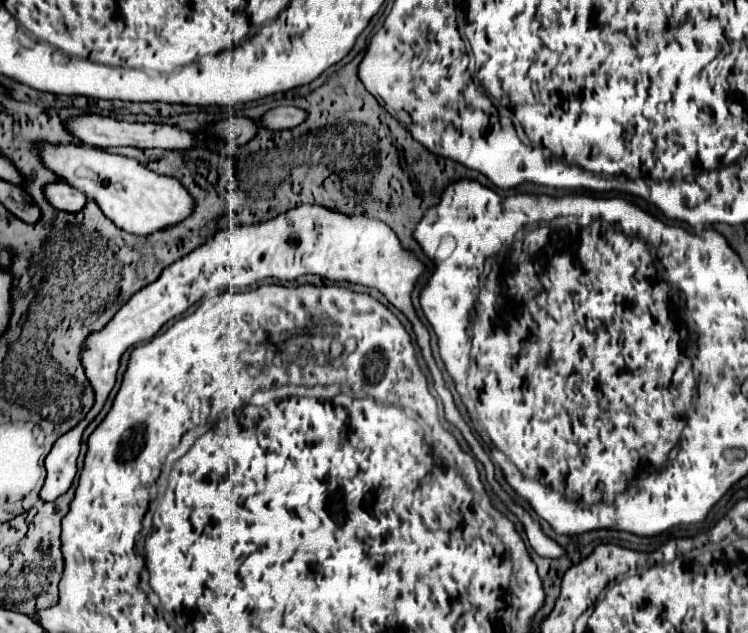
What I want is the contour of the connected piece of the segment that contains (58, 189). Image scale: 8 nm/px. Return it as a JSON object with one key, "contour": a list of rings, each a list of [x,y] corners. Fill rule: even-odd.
{"contour":[[[46,183],[44,187],[44,197],[48,199],[50,205],[54,205],[56,209],[68,211],[68,213],[76,213],[84,207],[86,197],[82,195],[82,191],[74,191],[74,187],[68,187],[68,183]]]}

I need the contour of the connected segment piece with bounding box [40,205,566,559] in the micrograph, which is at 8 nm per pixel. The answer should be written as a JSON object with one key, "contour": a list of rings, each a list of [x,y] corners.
{"contour":[[[302,205],[302,207],[290,209],[286,213],[280,213],[278,217],[264,221],[264,223],[238,225],[238,227],[218,231],[212,239],[204,241],[194,251],[190,251],[182,259],[174,261],[172,265],[164,267],[164,271],[160,273],[160,277],[156,281],[152,281],[146,287],[142,287],[140,291],[136,291],[100,331],[92,331],[82,341],[80,363],[82,363],[82,369],[86,373],[90,387],[94,389],[94,405],[76,427],[72,427],[68,433],[64,433],[62,437],[56,439],[52,451],[48,453],[48,457],[46,457],[46,473],[48,475],[46,475],[44,487],[40,489],[40,501],[42,503],[54,501],[70,489],[70,485],[76,477],[76,471],[78,471],[76,459],[80,453],[82,431],[104,407],[104,403],[106,403],[106,399],[114,387],[114,381],[116,381],[120,357],[128,347],[142,343],[142,341],[150,341],[160,331],[160,327],[164,323],[168,323],[170,319],[184,313],[190,305],[200,301],[204,297],[204,293],[208,293],[212,289],[230,289],[230,287],[244,289],[244,287],[250,287],[256,281],[268,279],[268,277],[292,281],[292,279],[306,275],[306,273],[316,273],[316,275],[322,275],[330,281],[350,281],[350,283],[358,283],[358,285],[366,285],[366,287],[376,287],[378,291],[382,291],[386,295],[386,299],[396,309],[400,309],[412,321],[414,333],[418,335],[418,345],[422,347],[422,355],[424,355],[428,369],[434,377],[436,391],[444,403],[446,419],[462,431],[464,439],[472,447],[472,453],[484,463],[488,483],[492,485],[496,495],[508,505],[508,509],[522,521],[524,531],[526,531],[528,541],[530,541],[530,547],[540,557],[558,559],[558,557],[566,555],[566,549],[562,545],[558,545],[554,539],[550,539],[542,531],[540,523],[536,523],[530,517],[530,513],[522,505],[518,505],[500,487],[500,483],[494,479],[494,465],[492,465],[490,457],[486,455],[482,443],[478,441],[478,437],[474,435],[470,425],[460,415],[460,411],[452,399],[452,393],[446,387],[442,371],[436,367],[436,361],[434,361],[432,349],[430,349],[430,333],[428,333],[426,325],[420,321],[420,317],[412,305],[412,291],[414,291],[418,279],[426,273],[426,265],[412,251],[402,247],[402,243],[398,241],[398,237],[394,235],[394,231],[390,231],[390,227],[386,223],[382,223],[378,219],[364,217],[364,215],[344,215],[344,213],[320,207],[320,205]]]}

